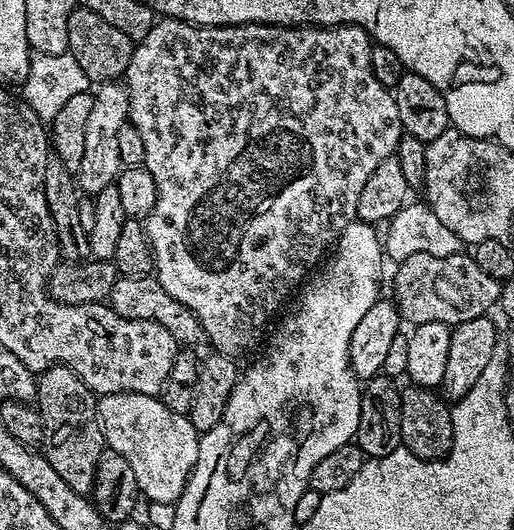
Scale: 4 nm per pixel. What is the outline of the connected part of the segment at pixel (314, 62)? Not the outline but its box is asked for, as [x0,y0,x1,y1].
[126,18,402,358]

